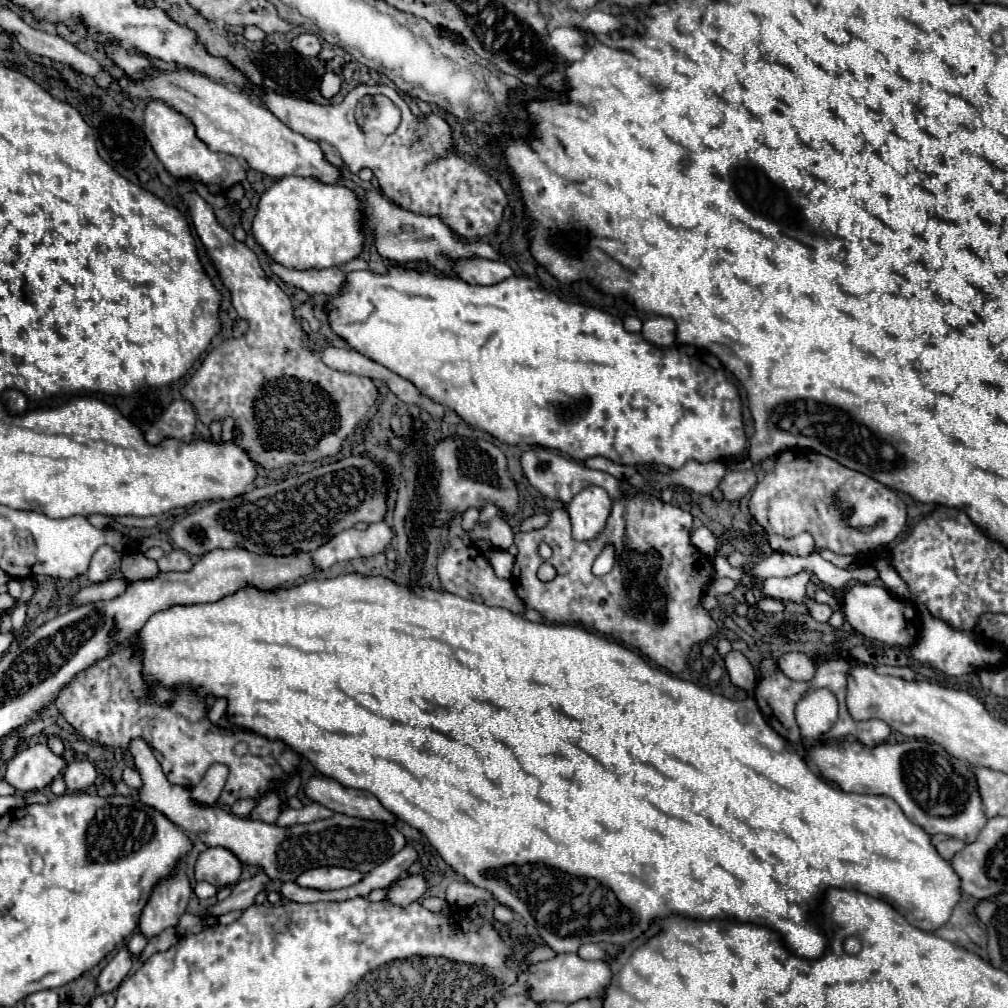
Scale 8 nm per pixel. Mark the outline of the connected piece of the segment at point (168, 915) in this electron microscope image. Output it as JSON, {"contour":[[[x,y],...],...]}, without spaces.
{"contour":[[[178,865],[176,873],[170,879],[156,885],[156,889],[152,891],[152,897],[146,903],[140,917],[140,933],[146,939],[154,939],[164,929],[176,927],[178,919],[186,911],[190,893],[192,889],[186,879],[186,873],[182,871],[182,865]]]}

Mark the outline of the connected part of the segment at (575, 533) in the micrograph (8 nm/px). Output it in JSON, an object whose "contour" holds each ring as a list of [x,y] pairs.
{"contour":[[[590,485],[566,505],[566,511],[572,523],[572,537],[576,541],[588,541],[604,531],[612,511],[612,499],[602,487]]]}

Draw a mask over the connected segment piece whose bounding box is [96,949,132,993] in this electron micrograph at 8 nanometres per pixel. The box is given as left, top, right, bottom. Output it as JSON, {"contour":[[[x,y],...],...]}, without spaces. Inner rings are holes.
{"contour":[[[120,949],[110,963],[100,971],[96,985],[102,993],[112,993],[114,989],[118,989],[118,985],[124,981],[124,977],[128,975],[132,965],[132,955],[128,953],[128,949]]]}

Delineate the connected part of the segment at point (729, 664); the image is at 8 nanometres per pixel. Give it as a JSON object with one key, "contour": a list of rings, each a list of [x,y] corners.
{"contour":[[[730,651],[726,657],[724,657],[724,663],[726,663],[726,669],[730,673],[730,679],[736,687],[748,691],[748,695],[754,693],[754,687],[756,687],[756,673],[752,669],[752,665],[748,663],[748,659],[740,653],[740,651]]]}

